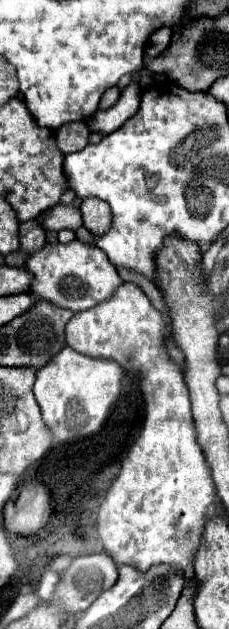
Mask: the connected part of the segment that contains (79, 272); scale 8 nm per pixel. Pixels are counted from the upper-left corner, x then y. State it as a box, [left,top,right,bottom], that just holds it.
[27,240,123,312]

